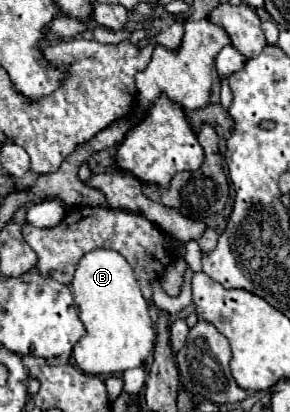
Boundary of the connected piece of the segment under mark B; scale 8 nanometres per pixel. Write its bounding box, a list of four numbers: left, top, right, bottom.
[70,249,154,375]

